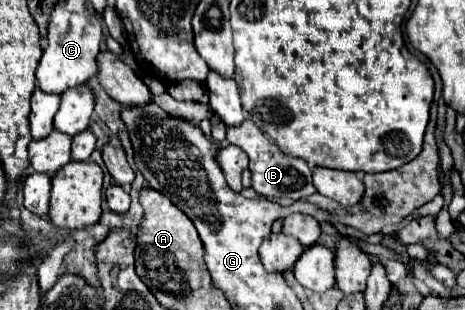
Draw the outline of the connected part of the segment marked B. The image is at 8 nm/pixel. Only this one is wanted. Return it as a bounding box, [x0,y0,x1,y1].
[226,120,316,200]

